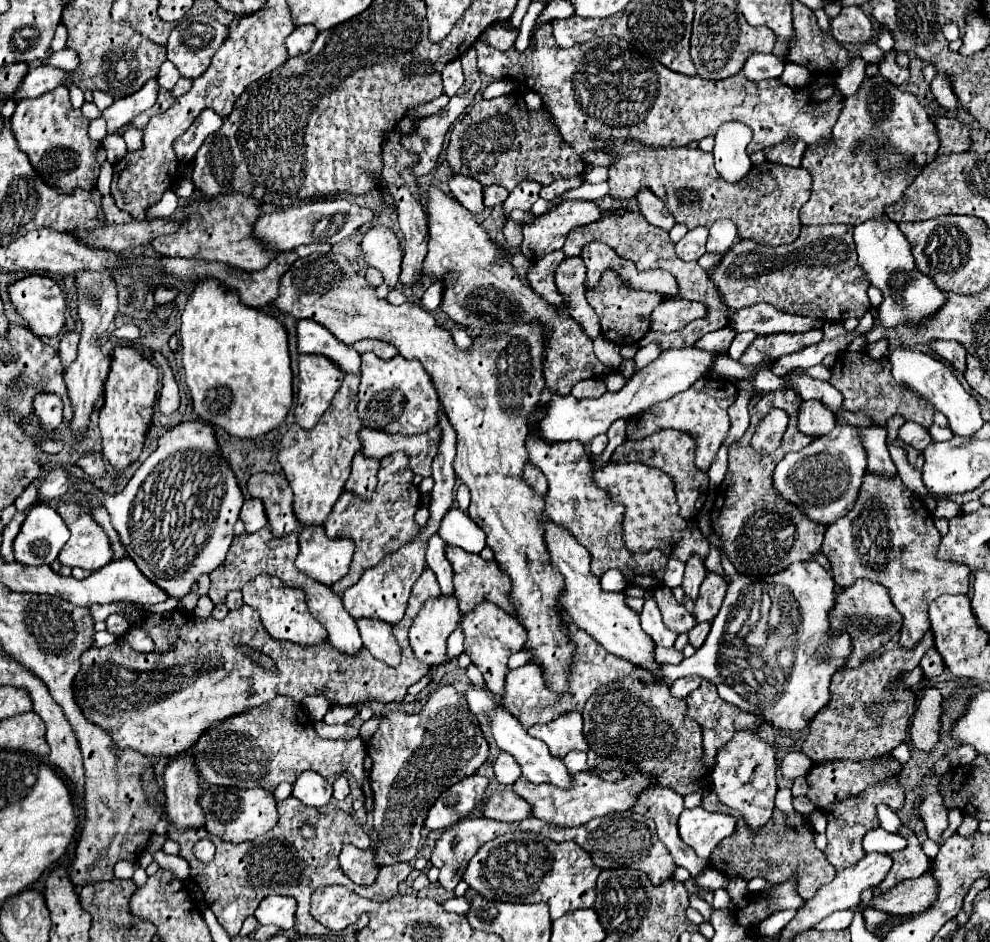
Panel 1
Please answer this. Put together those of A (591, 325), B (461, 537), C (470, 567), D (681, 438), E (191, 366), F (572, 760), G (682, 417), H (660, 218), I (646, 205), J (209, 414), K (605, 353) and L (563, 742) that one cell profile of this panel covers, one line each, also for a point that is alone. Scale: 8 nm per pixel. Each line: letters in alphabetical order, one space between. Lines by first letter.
A
B
C
D
E J
F
G
H I
K
L

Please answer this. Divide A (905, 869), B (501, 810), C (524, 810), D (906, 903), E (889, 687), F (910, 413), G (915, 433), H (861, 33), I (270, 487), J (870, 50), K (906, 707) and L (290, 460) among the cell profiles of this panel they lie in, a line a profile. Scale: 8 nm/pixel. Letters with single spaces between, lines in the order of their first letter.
A
B C
D
E K
F
G
H
I
J
L

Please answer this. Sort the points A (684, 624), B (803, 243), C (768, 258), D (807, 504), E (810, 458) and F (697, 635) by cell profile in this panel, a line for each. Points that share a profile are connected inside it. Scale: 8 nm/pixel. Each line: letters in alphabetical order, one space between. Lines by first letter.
A
B C
D E
F

